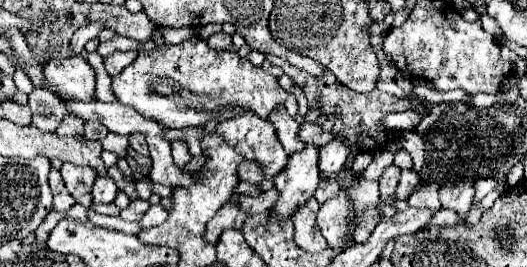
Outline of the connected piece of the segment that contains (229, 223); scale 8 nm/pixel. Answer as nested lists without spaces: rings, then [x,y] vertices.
[[[236,203],[222,205],[222,209],[206,225],[206,231],[204,231],[206,243],[216,245],[218,239],[220,239],[220,233],[224,229],[242,229],[244,219],[246,219],[246,215],[244,215],[244,211]]]

